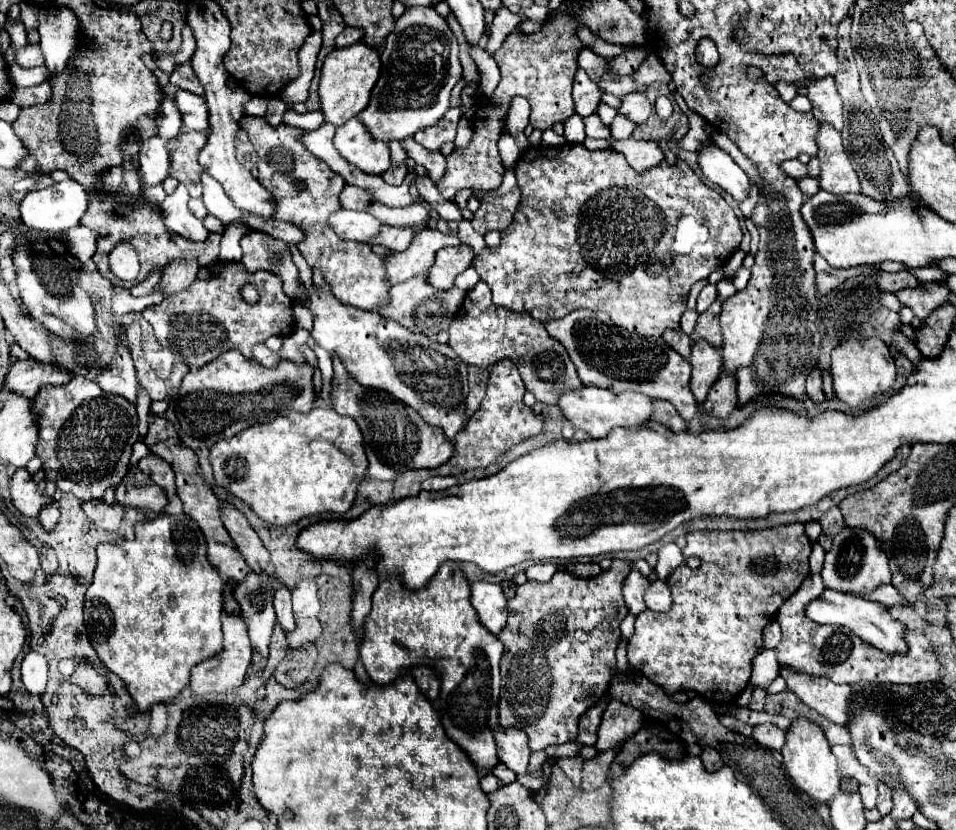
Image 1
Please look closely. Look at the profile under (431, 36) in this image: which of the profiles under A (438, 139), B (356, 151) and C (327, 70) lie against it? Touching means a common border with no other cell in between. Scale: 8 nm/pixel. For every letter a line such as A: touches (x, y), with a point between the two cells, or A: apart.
A: touches (433, 124)
B: touches (370, 131)
C: touches (374, 83)

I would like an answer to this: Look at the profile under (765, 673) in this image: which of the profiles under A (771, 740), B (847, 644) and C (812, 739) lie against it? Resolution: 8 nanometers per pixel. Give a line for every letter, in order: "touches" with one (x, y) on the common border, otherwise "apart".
A: apart
B: touches (776, 658)
C: apart

